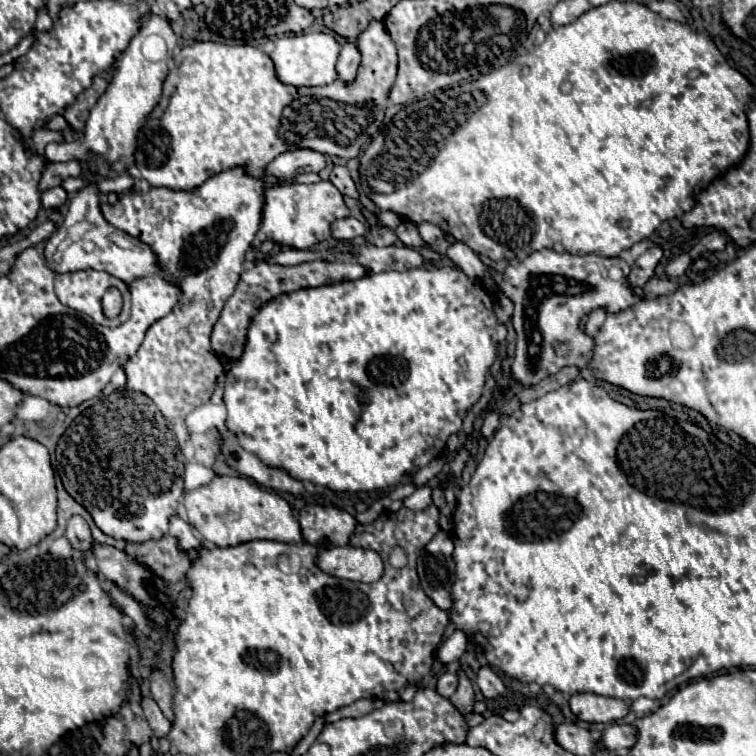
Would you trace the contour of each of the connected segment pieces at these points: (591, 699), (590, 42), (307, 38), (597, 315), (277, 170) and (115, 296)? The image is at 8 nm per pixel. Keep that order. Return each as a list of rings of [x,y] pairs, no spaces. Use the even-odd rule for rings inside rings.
[[[577,693],[569,699],[569,705],[579,719],[589,723],[611,723],[623,719],[629,713],[629,705],[623,699],[595,693]]]
[[[609,1],[607,5],[595,7],[563,27],[554,28],[549,17],[542,16],[529,32],[521,49],[513,55],[511,63],[479,77],[475,83],[461,83],[445,91],[435,91],[427,99],[403,107],[395,115],[393,123],[383,133],[379,133],[363,153],[359,167],[361,187],[381,211],[393,211],[399,217],[411,219],[413,223],[435,223],[447,235],[453,235],[457,241],[465,243],[479,255],[489,259],[519,261],[543,247],[557,247],[559,251],[567,251],[573,255],[595,253],[603,257],[619,257],[623,251],[649,237],[663,221],[673,219],[675,215],[681,217],[683,213],[691,211],[695,207],[695,197],[703,189],[707,189],[707,185],[715,177],[727,173],[731,167],[739,165],[745,159],[749,151],[747,103],[751,101],[753,93],[755,87],[751,85],[751,81],[737,69],[729,67],[727,59],[721,55],[721,51],[707,33],[697,33],[685,23],[663,19],[661,15],[647,9],[643,3]],[[375,181],[391,183],[393,191],[381,193],[373,185]],[[521,207],[531,217],[521,217]]]
[[[302,33],[299,35],[283,35],[275,39],[268,39],[265,43],[265,53],[271,55],[275,63],[275,71],[279,81],[295,87],[309,87],[309,85],[329,85],[337,79],[337,57],[339,57],[339,41],[333,33]]]
[[[593,311],[593,313],[591,313],[589,317],[587,317],[587,325],[585,325],[585,333],[587,333],[589,337],[595,337],[595,335],[599,333],[601,325],[603,325],[603,313],[601,313],[601,311]]]
[[[295,149],[295,151],[281,153],[277,159],[273,159],[265,167],[265,173],[283,179],[295,179],[301,173],[309,173],[309,171],[319,173],[321,169],[325,169],[325,165],[327,161],[323,153],[313,149]]]
[[[109,289],[105,295],[103,295],[103,313],[105,317],[117,317],[121,313],[121,307],[123,307],[123,299],[121,299],[121,293],[117,289]]]

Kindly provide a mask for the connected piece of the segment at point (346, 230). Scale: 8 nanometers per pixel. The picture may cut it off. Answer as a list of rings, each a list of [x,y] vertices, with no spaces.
[[[345,217],[331,225],[331,233],[339,241],[353,241],[357,237],[363,237],[365,231],[367,231],[367,227],[355,217]]]

